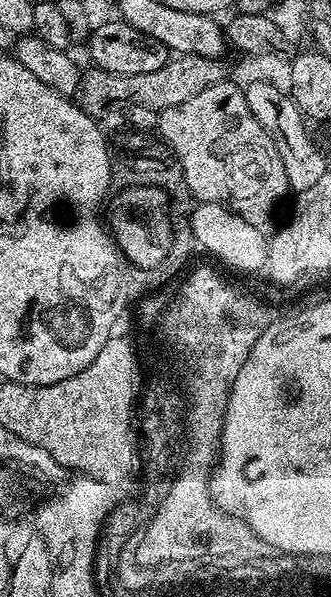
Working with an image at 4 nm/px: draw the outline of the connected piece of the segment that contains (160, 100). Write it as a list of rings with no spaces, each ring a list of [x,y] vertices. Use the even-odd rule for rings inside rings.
[[[174,55],[160,69],[155,69],[153,73],[108,73],[104,69],[91,66],[90,71],[83,70],[78,80],[78,90],[76,92],[76,102],[86,115],[101,117],[105,111],[122,111],[144,105],[144,109],[152,109],[161,113],[172,105],[181,105],[184,101],[189,101],[191,97],[196,97],[196,93],[208,89],[208,85],[216,85],[227,78],[225,62],[222,59],[209,59],[208,57],[196,57],[195,55]]]

